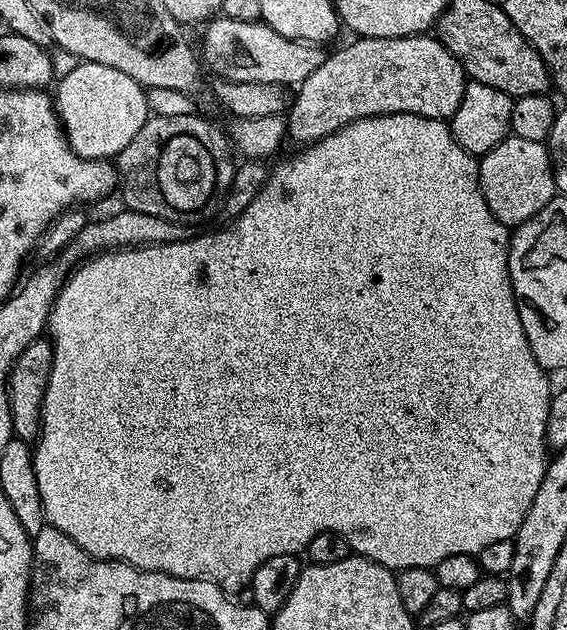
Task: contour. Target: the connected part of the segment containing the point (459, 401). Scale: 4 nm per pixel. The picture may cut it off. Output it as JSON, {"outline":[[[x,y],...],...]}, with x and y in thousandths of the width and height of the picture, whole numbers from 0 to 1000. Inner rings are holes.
{"outline":[[[695,178],[695,179],[691,179],[691,183],[690,183],[690,184],[647,184],[647,186],[646,186],[646,187],[638,187],[638,189],[637,189],[637,190],[626,190],[626,192],[624,192],[624,195],[621,195],[621,197],[608,197],[608,198],[607,198],[607,202],[605,202],[605,203],[600,203],[600,205],[598,205],[598,206],[594,206],[594,210],[591,210],[591,211],[589,211],[589,213],[582,213],[582,214],[580,214],[580,216],[577,216],[577,217],[575,217],[575,219],[568,219],[568,221],[566,221],[566,222],[559,222],[559,224],[557,224],[557,227],[554,227],[554,229],[547,229],[547,230],[541,230],[541,233],[538,233],[538,235],[536,235],[536,237],[534,237],[534,238],[529,238],[529,243],[526,243],[526,244],[524,244],[524,248],[522,248],[522,249],[519,249],[519,251],[517,251],[517,254],[508,254],[508,256],[504,256],[504,257],[503,257],[503,260],[494,260],[494,262],[490,262],[490,263],[489,263],[489,267],[487,267],[487,268],[485,268],[485,267],[483,267],[483,265],[481,265],[481,267],[480,267],[480,268],[478,268],[478,273],[476,273],[476,278],[474,278],[474,281],[473,281],[473,284],[471,284],[471,286],[467,286],[467,289],[466,289],[466,295],[464,295],[464,298],[460,298],[460,300],[459,300],[459,305],[457,305],[457,306],[455,306],[455,310],[451,310],[451,313],[450,313],[450,314],[448,314],[448,321],[446,321],[446,322],[444,322],[444,324],[443,324],[443,325],[441,325],[441,327],[439,327],[439,330],[436,330],[436,332],[434,332],[434,335],[432,335],[432,337],[430,337],[430,340],[429,340],[429,344],[427,344],[427,354],[430,354],[430,362],[402,362],[402,363],[399,363],[399,365],[397,365],[397,368],[381,368],[381,370],[377,370],[377,371],[376,371],[376,375],[353,375],[353,376],[349,376],[349,378],[347,378],[347,381],[344,381],[344,378],[339,378],[339,379],[330,379],[330,381],[319,381],[319,383],[316,383],[316,384],[312,384],[312,386],[309,386],[309,387],[263,387],[263,389],[259,389],[259,390],[249,390],[249,392],[243,392],[243,394],[213,394],[213,395],[210,395],[210,397],[183,397],[183,398],[178,398],[178,400],[176,400],[176,402],[175,402],[175,403],[169,403],[169,405],[164,405],[164,406],[162,406],[162,408],[160,408],[160,410],[155,410],[155,411],[150,411],[150,413],[155,413],[155,414],[152,414],[152,416],[150,416],[150,419],[148,419],[148,421],[145,421],[145,422],[143,422],[143,425],[141,425],[141,427],[138,427],[138,429],[136,429],[136,432],[134,432],[134,433],[131,433],[131,435],[129,435],[129,438],[125,438],[125,437],[122,437],[122,438],[120,438],[120,440],[118,440],[118,443],[115,443],[115,446],[113,446],[113,449],[111,449],[111,451],[108,451],[108,454],[106,454],[106,465],[102,465],[102,467],[101,467],[101,468],[99,468],[99,476],[97,476],[97,478],[95,478],[95,481],[92,481],[92,495],[90,495],[90,498],[88,498],[88,500],[85,500],[85,519],[83,519],[83,525],[85,525],[85,527],[86,527],[86,529],[88,529],[88,538],[90,538],[90,541],[92,541],[92,586],[90,586],[90,587],[88,587],[88,594],[86,594],[86,595],[85,595],[85,611],[83,611],[83,613],[81,613],[81,619],[79,619],[79,621],[78,621],[78,622],[76,622],[76,624],[74,624],[74,652],[72,652],[72,656],[71,656],[71,659],[69,659],[69,662],[67,662],[67,687],[69,687],[69,686],[71,686],[71,700],[67,700],[67,702],[65,702],[65,705],[60,705],[60,716],[58,716],[58,721],[56,721],[56,738],[58,738],[58,740],[60,740],[60,752],[62,752],[62,754],[63,754],[63,765],[65,765],[65,768],[67,768],[67,784],[69,784],[69,786],[71,786],[71,803],[72,803],[72,806],[76,806],[76,810],[78,810],[78,824],[79,824],[79,827],[83,827],[83,830],[85,830],[85,832],[86,832],[86,833],[90,833],[90,837],[93,837],[93,838],[99,838],[99,840],[102,840],[102,843],[106,843],[106,844],[108,844],[108,846],[109,846],[109,848],[116,848],[116,849],[118,849],[118,851],[120,851],[120,852],[122,852],[122,854],[125,854],[125,856],[127,856],[127,857],[129,857],[129,859],[131,859],[131,862],[132,862],[132,863],[134,863],[134,865],[136,865],[136,867],[138,867],[138,868],[141,868],[141,871],[145,871],[145,875],[146,875],[146,876],[153,876],[153,878],[155,878],[155,881],[157,881],[157,883],[160,883],[160,884],[164,884],[164,886],[168,886],[168,887],[173,887],[173,889],[198,889],[198,890],[203,890],[203,892],[224,892],[224,894],[228,894],[228,895],[231,895],[231,897],[235,897],[235,898],[238,898],[238,900],[242,900],[242,902],[245,902],[245,903],[249,903],[249,905],[261,905],[261,903],[266,903],[266,906],[272,906],[272,908],[289,908],[289,910],[293,910],[293,913],[295,913],[295,914],[312,914],[312,916],[314,916],[314,917],[316,917],[316,919],[317,919],[317,921],[367,921],[367,922],[370,922],[370,925],[374,925],[374,927],[383,927],[383,930],[384,930],[384,932],[386,932],[386,933],[393,933],[393,935],[395,935],[395,938],[397,938],[397,941],[402,941],[402,943],[416,943],[416,941],[409,941],[409,940],[416,940],[416,938],[420,938],[420,937],[422,937],[422,933],[423,933],[423,932],[427,932],[427,930],[429,930],[429,927],[430,927],[430,932],[432,932],[432,929],[436,929],[436,927],[437,927],[437,925],[439,925],[439,922],[443,922],[443,917],[444,917],[444,913],[446,913],[446,911],[448,911],[448,910],[451,910],[451,906],[453,906],[453,905],[455,905],[455,898],[462,898],[462,892],[469,892],[469,890],[471,890],[471,889],[474,889],[474,887],[476,887],[476,886],[483,886],[483,884],[485,884],[485,883],[489,883],[489,881],[490,881],[490,879],[504,879],[504,878],[506,878],[506,876],[511,876],[511,878],[517,878],[517,879],[522,879],[522,878],[527,878],[527,875],[526,875],[526,873],[527,873],[527,870],[529,870],[529,875],[531,875],[531,873],[536,873],[536,871],[541,871],[541,867],[543,867],[543,863],[545,863],[545,860],[549,860],[549,859],[550,859],[550,856],[554,856],[554,852],[557,852],[557,851],[559,851],[559,848],[561,848],[561,846],[563,846],[563,844],[589,844],[589,846],[593,846],[593,849],[596,849],[596,851],[600,851],[600,852],[601,852],[601,854],[603,854],[603,856],[607,856],[607,859],[610,859],[610,860],[612,860],[612,862],[614,862],[614,867],[616,867],[616,871],[619,871],[619,875],[621,875],[621,876],[623,876],[623,878],[626,878],[626,881],[631,881],[631,883],[644,883],[644,884],[646,884],[646,887],[649,887],[649,889],[656,889],[656,890],[660,890],[660,894],[661,894],[661,895],[672,895],[672,898],[675,898],[675,902],[681,902],[681,903],[686,903],[686,905],[711,905],[711,903],[714,903],[714,902],[753,902],[753,903],[757,903],[757,905],[762,905],[762,903],[767,903],[767,902],[769,902],[769,900],[771,900],[771,898],[774,898],[774,895],[776,895],[776,894],[778,894],[778,892],[780,892],[780,890],[781,890],[781,889],[785,889],[785,887],[787,887],[787,886],[794,886],[794,884],[795,884],[795,883],[832,883],[832,881],[834,881],[834,879],[841,879],[841,878],[845,878],[845,876],[847,876],[847,875],[850,875],[850,873],[852,873],[852,870],[854,870],[854,868],[857,868],[857,867],[864,867],[864,865],[866,865],[866,863],[868,863],[868,862],[878,862],[878,860],[880,860],[880,859],[882,859],[882,857],[889,857],[889,859],[894,859],[894,860],[896,860],[896,859],[901,859],[901,857],[903,857],[903,856],[905,856],[905,852],[908,852],[908,848],[910,848],[910,844],[912,844],[912,843],[914,843],[914,840],[917,840],[917,830],[919,830],[919,829],[921,829],[921,822],[922,822],[922,821],[924,821],[924,817],[926,817],[926,816],[928,816],[928,810],[929,810],[929,808],[931,808],[931,805],[933,805],[933,803],[935,803],[935,797],[942,797],[942,784],[949,784],[949,771],[951,771],[951,770],[952,770],[952,767],[954,767],[954,765],[956,765],[956,759],[958,759],[958,757],[959,757],[959,744],[961,744],[961,741],[963,741],[963,722],[961,722],[961,724],[959,724],[959,717],[961,717],[961,719],[963,719],[963,700],[961,700],[961,697],[959,697],[959,689],[961,689],[961,673],[963,673],[963,663],[965,663],[965,662],[966,662],[966,637],[968,637],[968,633],[970,633],[970,614],[968,614],[968,616],[966,616],[966,603],[965,603],[965,600],[963,600],[963,598],[959,598],[959,597],[965,597],[965,595],[963,595],[963,590],[961,590],[961,586],[958,586],[958,584],[954,584],[954,581],[952,581],[952,576],[951,576],[951,575],[949,575],[949,573],[945,573],[945,570],[944,570],[944,568],[942,568],[942,562],[940,562],[940,560],[938,560],[938,557],[937,557],[937,556],[935,556],[935,549],[933,549],[933,548],[931,548],[931,538],[929,538],[929,537],[928,537],[928,530],[926,530],[926,529],[924,529],[924,525],[922,525],[922,524],[921,524],[921,511],[919,511],[919,510],[917,510],[917,490],[915,490],[915,487],[914,487],[914,484],[912,484],[912,481],[910,481],[910,468],[908,468],[908,467],[907,467],[907,465],[905,465],[905,463],[903,463],[903,449],[901,449],[901,448],[899,448],[899,441],[898,441],[898,440],[896,440],[896,384],[898,384],[898,379],[899,379],[899,368],[898,368],[898,363],[896,363],[896,362],[894,362],[894,360],[891,360],[891,357],[887,357],[887,356],[884,356],[884,354],[882,354],[882,351],[880,351],[880,349],[873,349],[873,346],[869,346],[869,344],[868,344],[868,337],[866,337],[866,335],[862,335],[862,332],[861,332],[861,329],[859,329],[859,327],[857,327],[857,324],[855,324],[855,321],[854,321],[854,311],[852,311],[852,310],[848,310],[848,306],[847,306],[847,292],[845,292],[845,275],[843,275],[843,254],[841,254],[841,249],[840,249],[840,248],[838,248],[838,246],[834,246],[834,243],[829,243],[829,241],[825,241],[825,240],[822,240],[822,238],[820,238],[820,237],[818,237],[818,235],[817,235],[817,233],[815,233],[815,232],[808,232],[808,229],[806,229],[806,225],[804,225],[804,221],[801,221],[801,217],[797,217],[797,205],[795,205],[795,202],[792,202],[792,198],[790,198],[790,197],[788,197],[788,195],[785,195],[785,192],[781,192],[781,190],[760,190],[760,189],[758,189],[758,187],[751,187],[751,186],[750,186],[750,184],[730,184],[730,183],[716,183],[716,181],[714,181],[714,179],[713,179],[713,178]]]}

